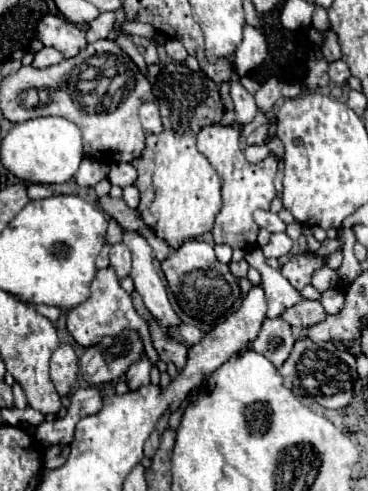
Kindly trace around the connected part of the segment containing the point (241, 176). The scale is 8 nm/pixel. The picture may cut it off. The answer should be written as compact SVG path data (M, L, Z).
M209 124L199 130L197 134L197 148L201 154L207 156L211 166L217 170L217 174L223 178L223 208L215 216L215 228L213 238L215 244L229 244L231 248L249 250L257 244L257 232L259 226L253 222L253 212L257 208L267 210L271 200L277 196L275 190L275 174L277 174L277 156L269 154L259 164L251 164L243 158L241 146L239 146L239 128L235 124Z

